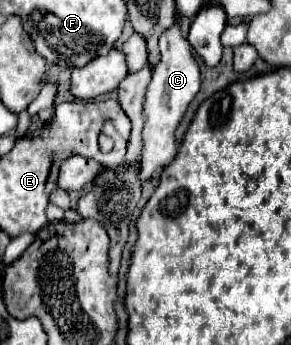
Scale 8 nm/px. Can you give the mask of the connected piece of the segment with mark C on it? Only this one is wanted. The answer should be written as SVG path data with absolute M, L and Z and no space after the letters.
M178 20L160 36L160 62L154 68L154 76L150 86L146 88L144 96L144 128L142 128L142 160L140 160L140 170L138 170L138 180L140 184L148 182L156 172L164 170L176 156L176 128L190 106L190 102L196 98L200 90L200 68L192 56L192 48L188 40L180 32Z

